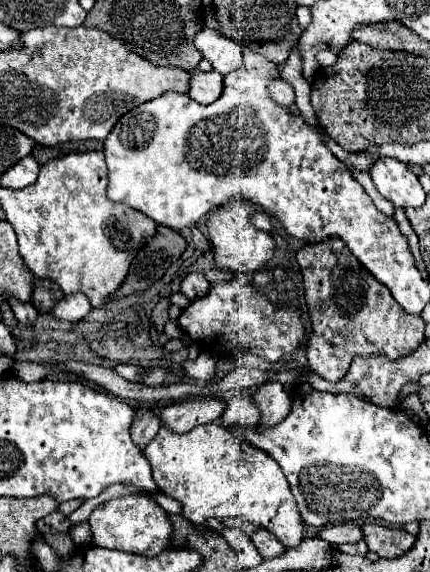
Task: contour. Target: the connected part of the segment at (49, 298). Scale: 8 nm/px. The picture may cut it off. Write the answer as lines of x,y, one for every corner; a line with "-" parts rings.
36,279
34,293
32,293
32,305
40,313
50,313
58,301
64,299
64,293
58,283
52,279

